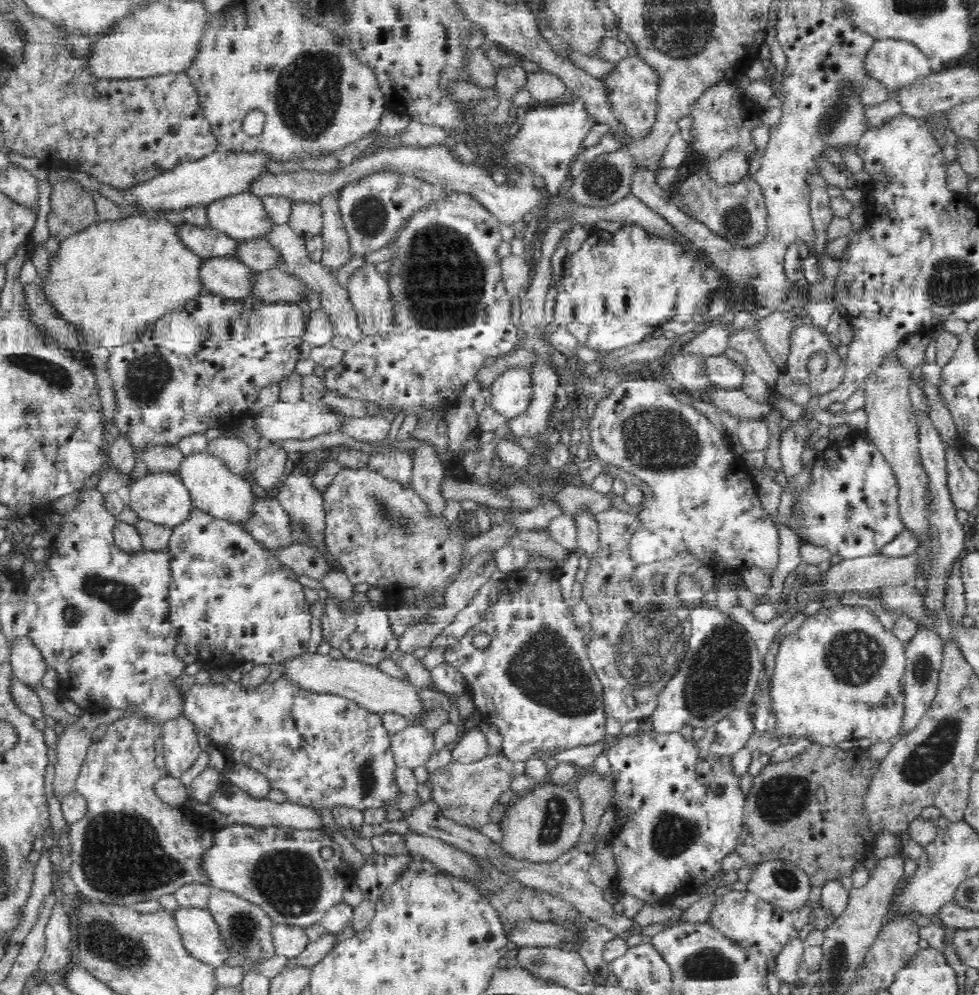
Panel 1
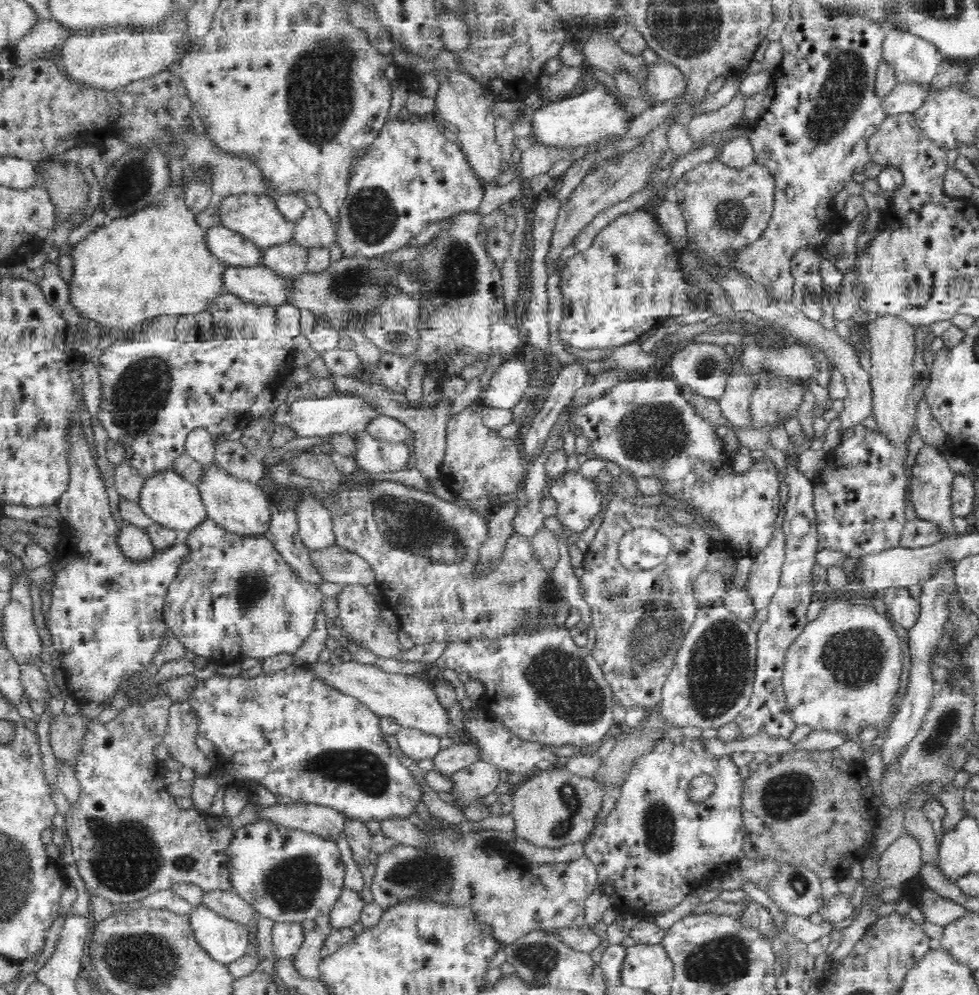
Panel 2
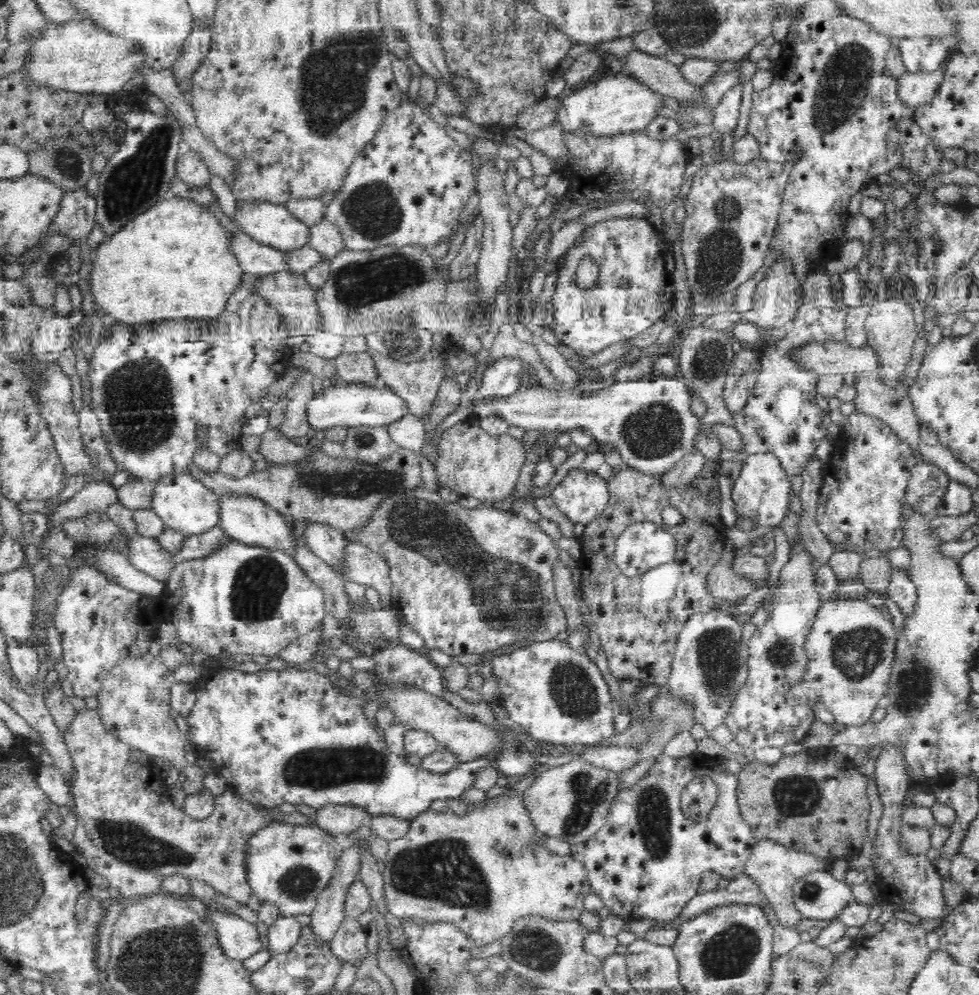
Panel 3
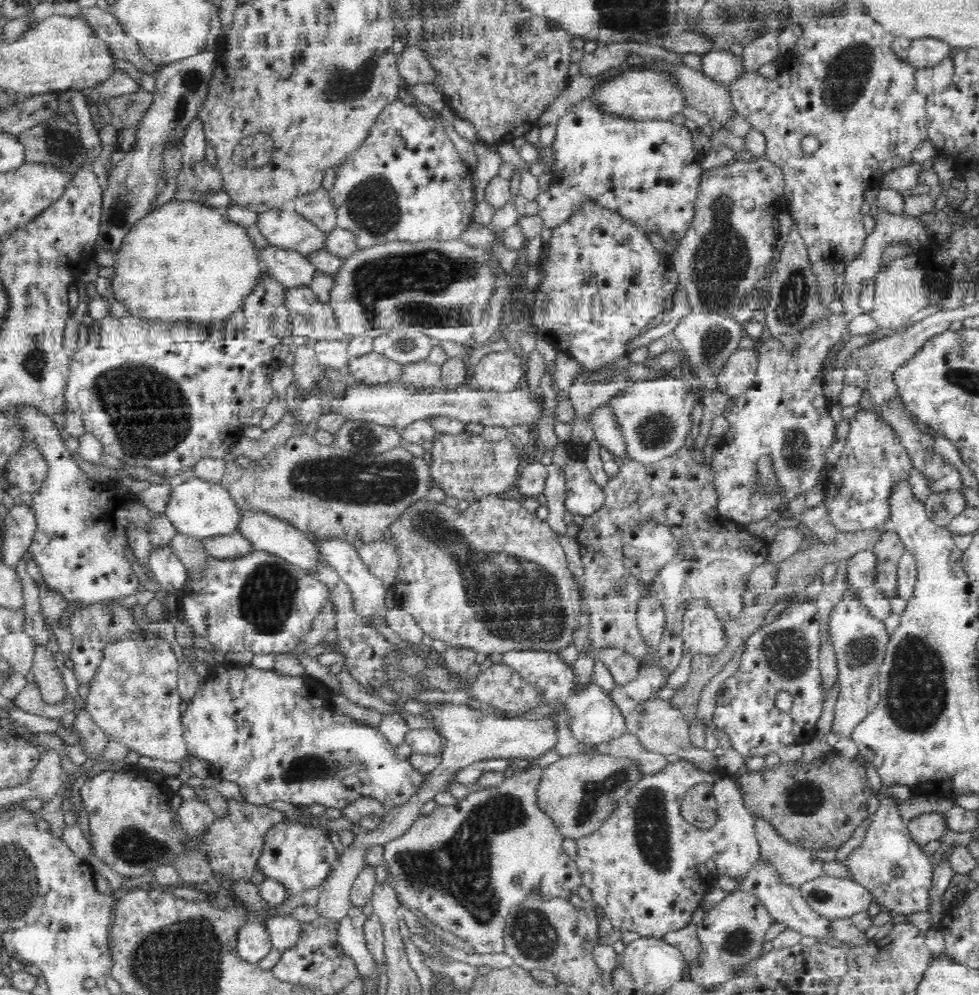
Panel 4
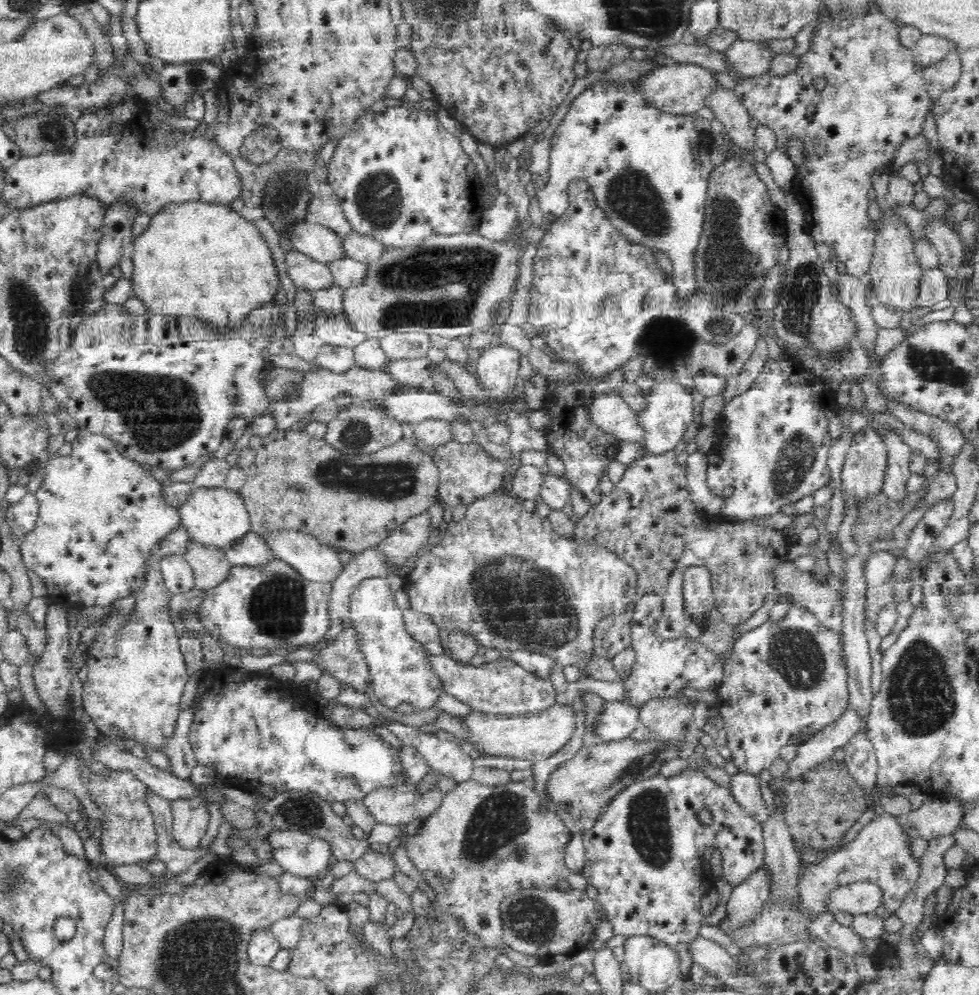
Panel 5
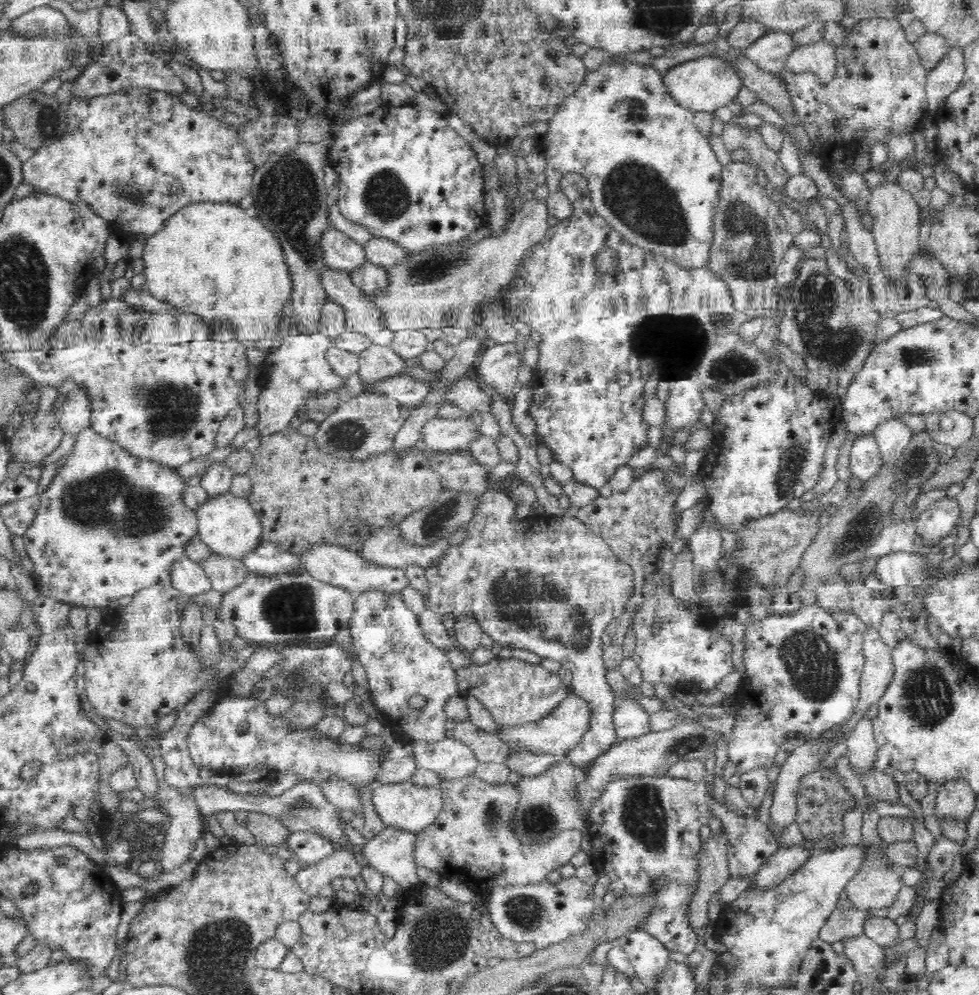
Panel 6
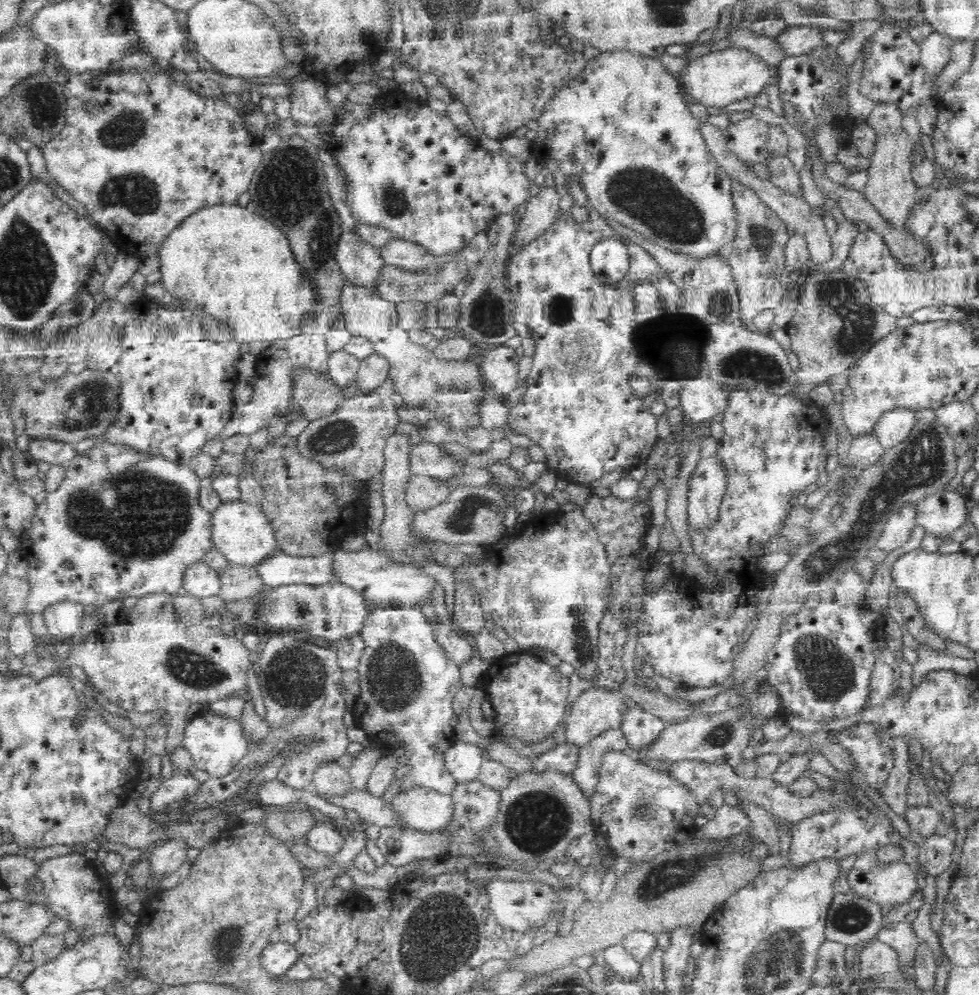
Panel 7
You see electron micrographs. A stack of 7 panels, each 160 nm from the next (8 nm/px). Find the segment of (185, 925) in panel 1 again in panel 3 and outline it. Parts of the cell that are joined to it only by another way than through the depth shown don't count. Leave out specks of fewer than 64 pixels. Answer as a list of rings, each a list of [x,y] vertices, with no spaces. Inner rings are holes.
[[[213,909],[206,920],[216,923],[224,953],[234,960],[248,960],[264,948],[264,942],[256,926],[238,915],[220,913]]]

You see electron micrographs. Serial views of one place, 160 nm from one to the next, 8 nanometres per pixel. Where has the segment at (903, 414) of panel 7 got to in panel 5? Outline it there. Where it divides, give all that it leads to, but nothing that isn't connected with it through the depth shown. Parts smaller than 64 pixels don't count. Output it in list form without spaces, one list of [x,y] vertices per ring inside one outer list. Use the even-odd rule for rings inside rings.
[[[874,420],[870,424],[880,435],[887,452],[885,481],[882,490],[895,502],[902,502],[906,496],[906,483],[911,475],[909,469],[910,456],[913,451],[900,434],[894,432],[890,425],[881,424]]]

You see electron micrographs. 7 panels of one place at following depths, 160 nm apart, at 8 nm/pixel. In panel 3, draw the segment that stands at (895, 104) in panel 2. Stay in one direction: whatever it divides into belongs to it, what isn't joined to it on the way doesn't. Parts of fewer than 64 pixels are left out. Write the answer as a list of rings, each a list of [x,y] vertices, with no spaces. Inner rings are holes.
[[[944,63],[934,72],[908,73],[898,80],[898,91],[901,101],[908,106],[918,108],[931,102],[944,83],[947,64]]]

